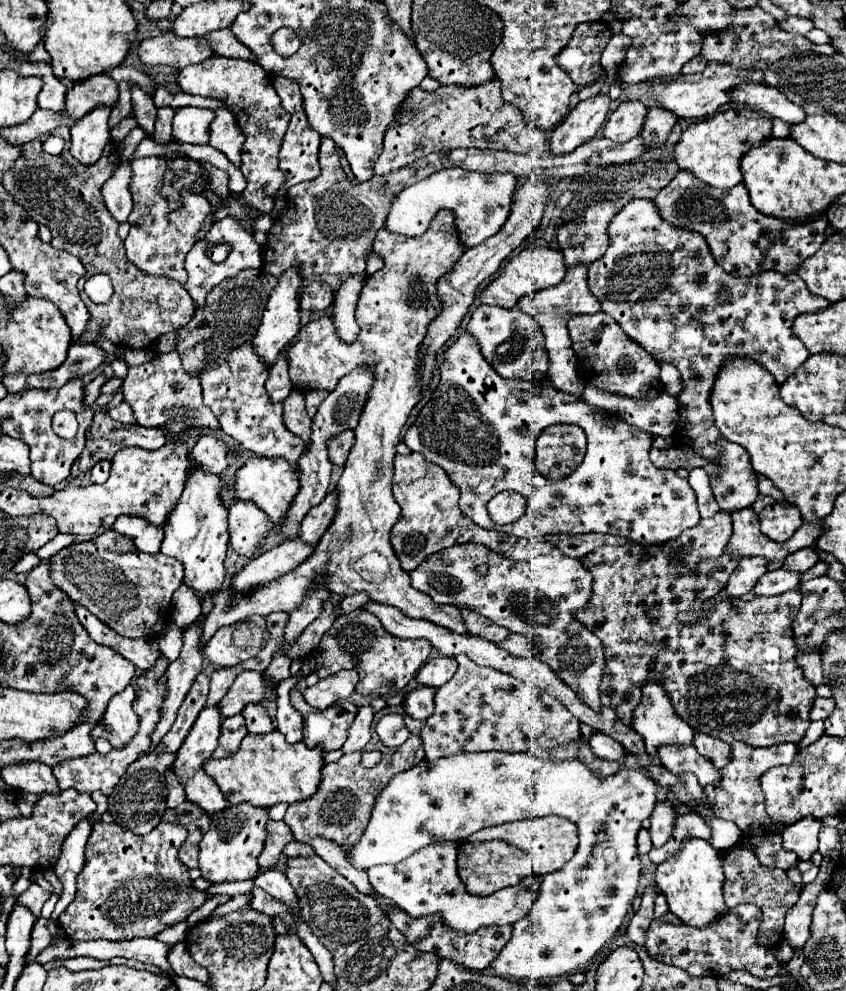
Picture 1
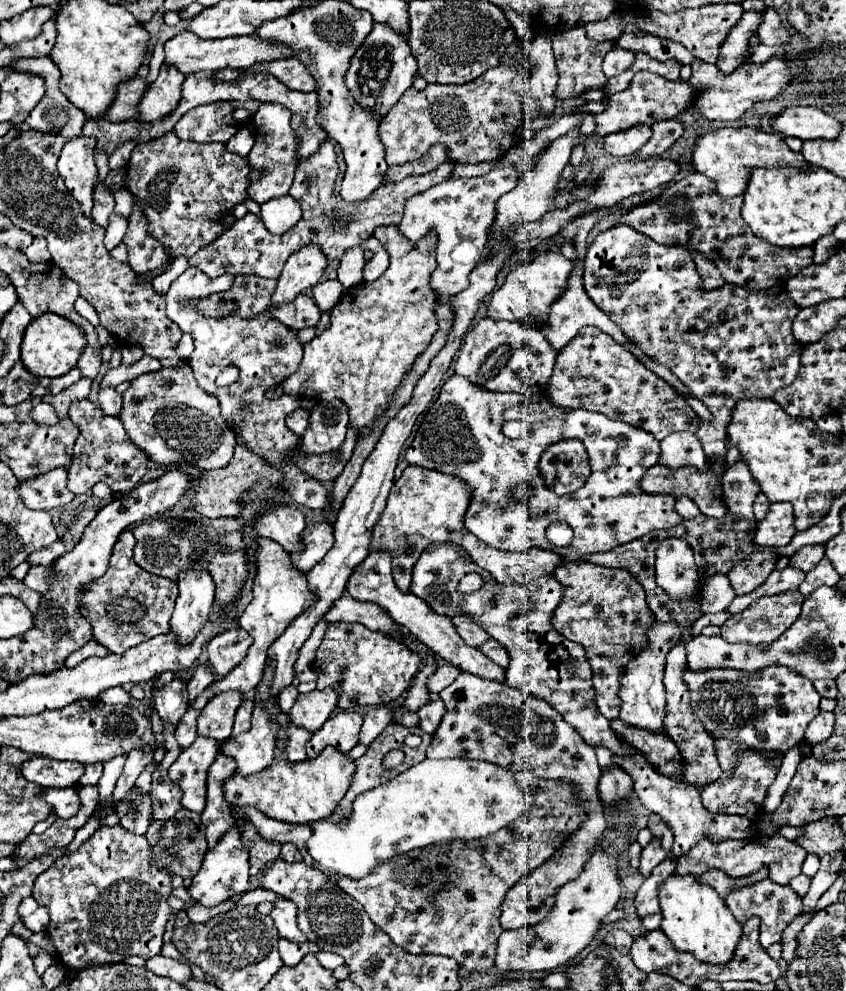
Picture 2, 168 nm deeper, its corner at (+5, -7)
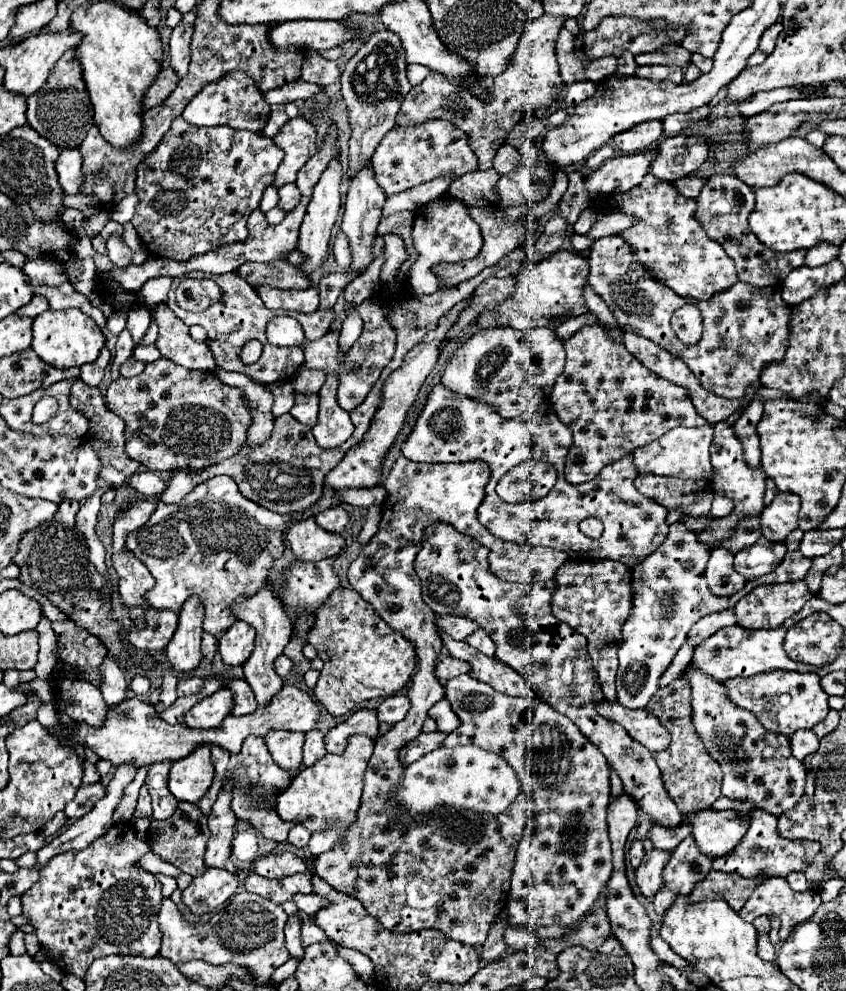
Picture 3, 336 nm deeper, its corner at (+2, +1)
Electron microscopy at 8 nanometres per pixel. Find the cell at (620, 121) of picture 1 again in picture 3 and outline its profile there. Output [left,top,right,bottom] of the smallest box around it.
[614,120,662,154]

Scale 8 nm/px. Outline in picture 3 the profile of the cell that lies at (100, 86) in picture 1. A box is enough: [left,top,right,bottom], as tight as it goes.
[144,68,178,110]

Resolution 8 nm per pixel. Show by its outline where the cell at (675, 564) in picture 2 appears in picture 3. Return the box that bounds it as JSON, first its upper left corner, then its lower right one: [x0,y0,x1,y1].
[616,522,812,708]

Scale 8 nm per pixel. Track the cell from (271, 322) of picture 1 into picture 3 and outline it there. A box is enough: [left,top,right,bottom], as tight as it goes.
[298,158,342,274]

